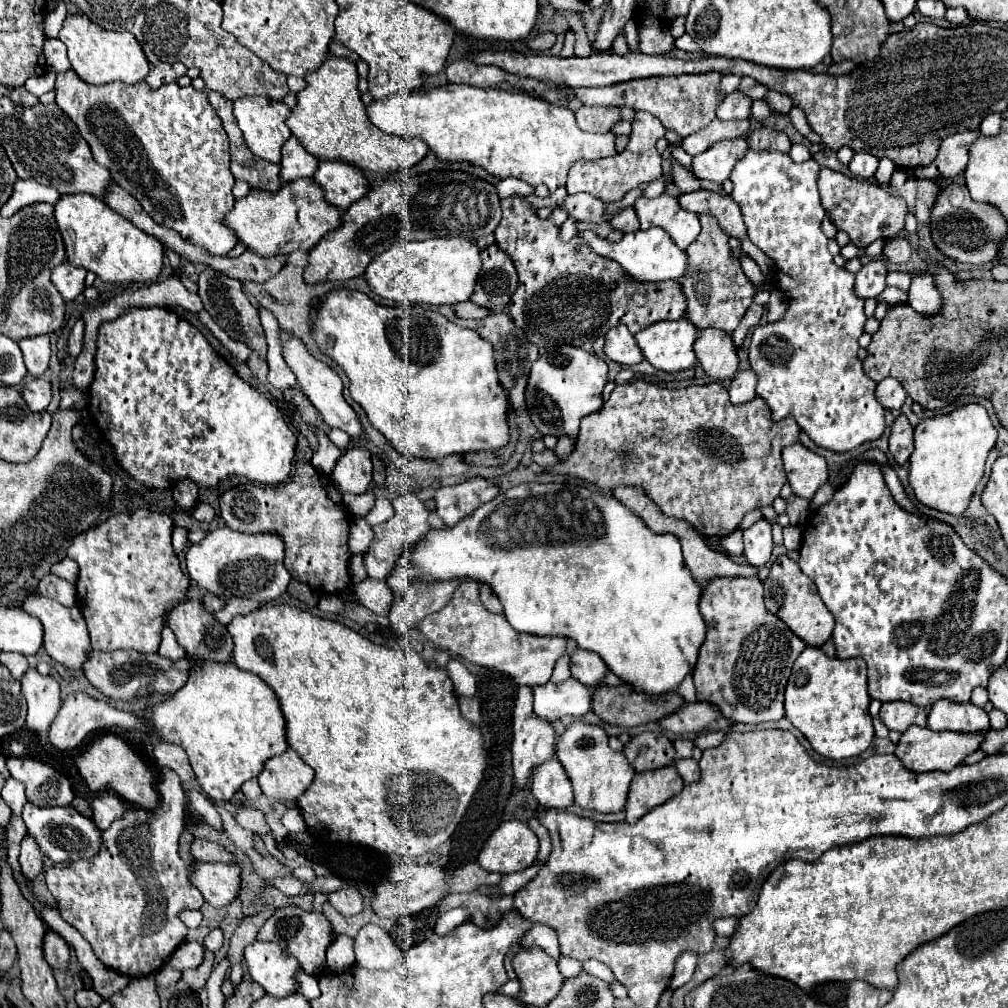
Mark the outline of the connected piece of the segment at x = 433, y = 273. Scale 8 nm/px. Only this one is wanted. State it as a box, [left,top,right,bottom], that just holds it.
[364,237,480,305]

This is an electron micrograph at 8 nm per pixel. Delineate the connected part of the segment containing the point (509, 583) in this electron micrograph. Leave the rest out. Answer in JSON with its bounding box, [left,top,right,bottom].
[386,483,706,693]

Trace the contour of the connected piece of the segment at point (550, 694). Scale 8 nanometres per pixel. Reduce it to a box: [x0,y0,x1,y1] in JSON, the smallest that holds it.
[532,679,592,723]

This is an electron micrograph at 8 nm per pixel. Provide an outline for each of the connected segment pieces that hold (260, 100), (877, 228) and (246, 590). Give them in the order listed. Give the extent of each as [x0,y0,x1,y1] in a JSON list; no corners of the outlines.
[[234,97,292,163],[818,169,908,249],[186,527,290,603]]

